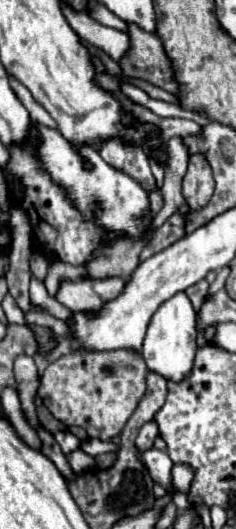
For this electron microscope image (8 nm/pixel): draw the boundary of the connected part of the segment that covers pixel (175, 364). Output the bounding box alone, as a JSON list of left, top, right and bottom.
[142,293,198,381]

